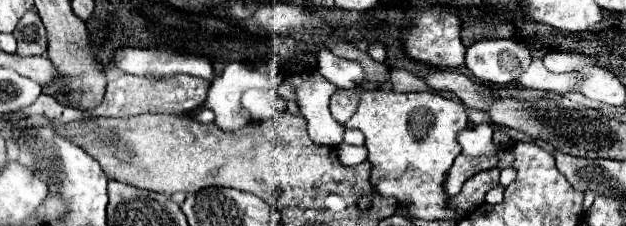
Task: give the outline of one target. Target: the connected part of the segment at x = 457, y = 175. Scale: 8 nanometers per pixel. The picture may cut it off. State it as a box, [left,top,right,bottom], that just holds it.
[445,154,497,196]

